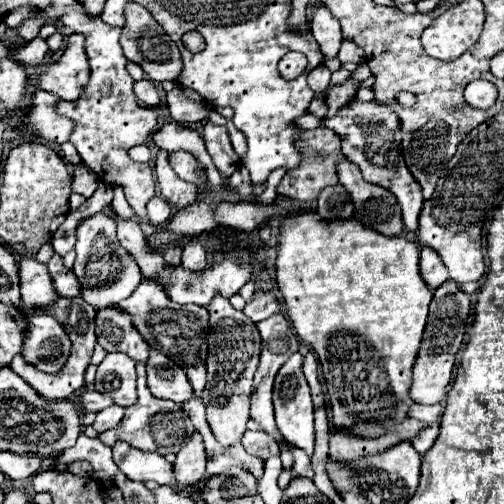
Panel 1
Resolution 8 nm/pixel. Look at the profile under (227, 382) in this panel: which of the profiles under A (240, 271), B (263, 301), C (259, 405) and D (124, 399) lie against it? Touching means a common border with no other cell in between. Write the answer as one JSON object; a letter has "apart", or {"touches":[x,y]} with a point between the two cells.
{"A":{"touches":[219,295]},"B":{"touches":[248,317]},"C":{"touches":[256,368]},"D":"apart"}

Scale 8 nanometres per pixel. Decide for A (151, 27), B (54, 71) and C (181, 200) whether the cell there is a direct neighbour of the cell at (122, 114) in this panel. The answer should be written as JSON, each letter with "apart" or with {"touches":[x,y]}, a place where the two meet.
{"A":{"touches":[121,45]},"B":{"touches":[88,66]},"C":{"touches":[155,179]}}

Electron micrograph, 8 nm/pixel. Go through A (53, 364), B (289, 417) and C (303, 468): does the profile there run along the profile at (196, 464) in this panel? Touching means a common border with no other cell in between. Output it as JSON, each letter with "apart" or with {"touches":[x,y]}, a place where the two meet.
{"A":"apart","B":"apart","C":"apart"}

